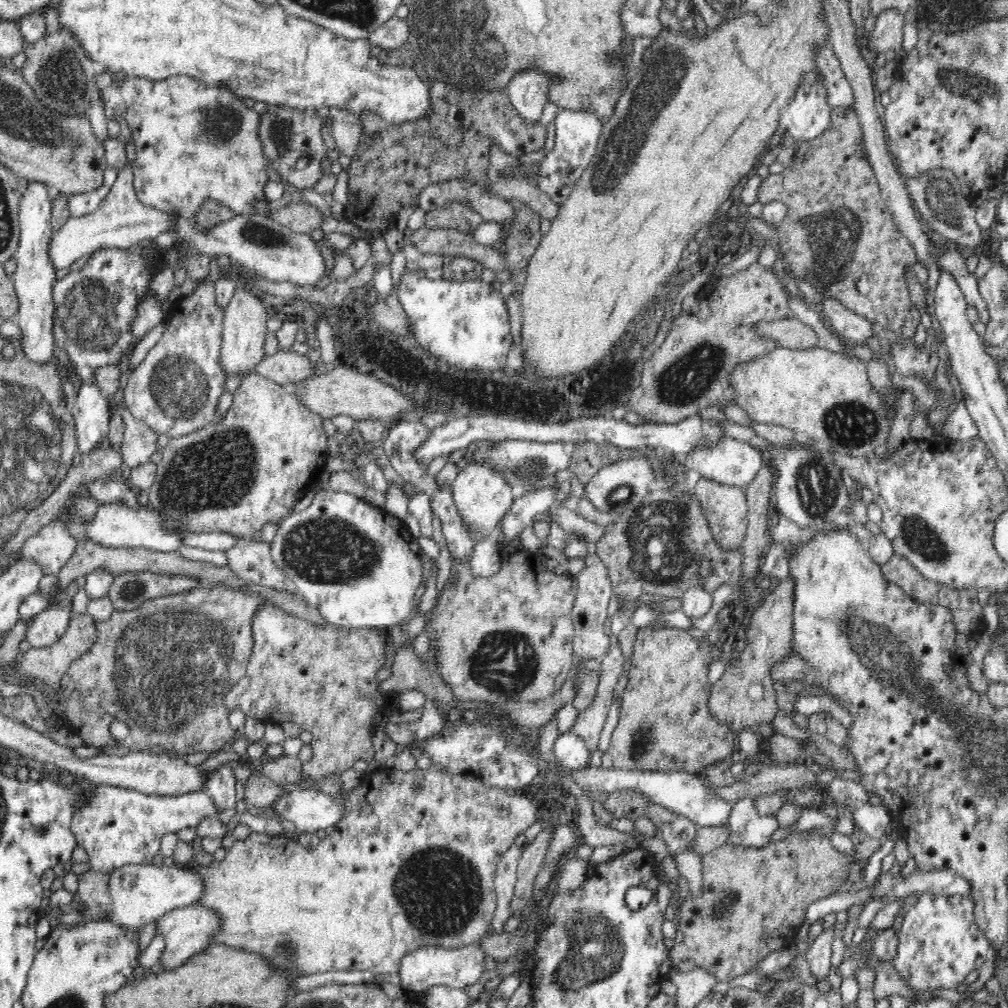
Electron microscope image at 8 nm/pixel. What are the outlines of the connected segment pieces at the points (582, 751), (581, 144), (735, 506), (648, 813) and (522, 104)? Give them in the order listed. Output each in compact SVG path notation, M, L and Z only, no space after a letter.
M571 731L559 734L554 744L554 755L556 761L570 770L583 768L591 758L586 742Z
M593 110L557 111L554 120L556 139L554 150L550 150L540 163L540 172L535 176L538 189L546 193L558 206L562 205L575 188L580 175L596 155L597 145L602 134L603 123Z
M702 477L694 492L699 504L707 509L712 533L722 541L724 549L742 545L748 524L745 489Z
M649 803L644 815L653 821L657 833L664 836L669 854L673 857L680 857L680 853L686 850L686 846L695 837L698 825L660 804Z
M526 68L516 72L508 80L506 94L508 102L528 125L534 125L542 117L548 102L548 89L553 76L541 68Z

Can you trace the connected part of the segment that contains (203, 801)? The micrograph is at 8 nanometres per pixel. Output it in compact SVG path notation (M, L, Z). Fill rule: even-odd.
M103 784L91 806L83 815L71 820L71 831L78 846L85 848L92 870L109 873L120 867L152 865L154 856L159 853L162 836L195 827L205 816L218 817L220 812L222 810L217 810L205 790L156 796Z

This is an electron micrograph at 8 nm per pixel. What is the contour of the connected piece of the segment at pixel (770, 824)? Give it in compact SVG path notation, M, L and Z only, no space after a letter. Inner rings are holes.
M752 799L739 800L733 804L731 815L727 820L729 835L726 841L744 843L744 845L762 846L770 842L772 834L778 830L779 824L775 813L758 815Z

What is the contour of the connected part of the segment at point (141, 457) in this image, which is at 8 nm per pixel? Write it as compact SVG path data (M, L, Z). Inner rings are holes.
M123 402L114 414L119 414L125 424L123 441L117 449L122 455L126 470L149 462L150 456L159 450L156 444L158 435L142 421L134 418Z

